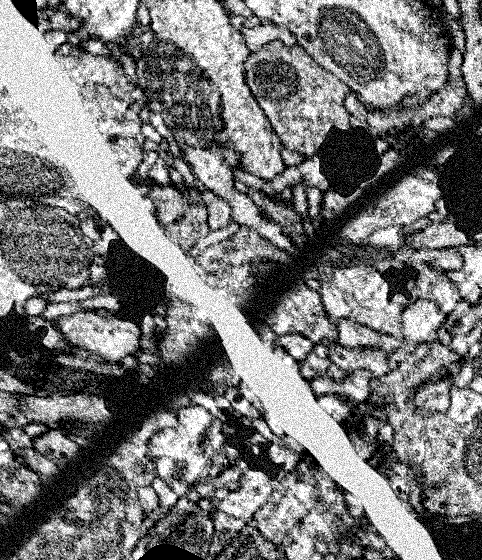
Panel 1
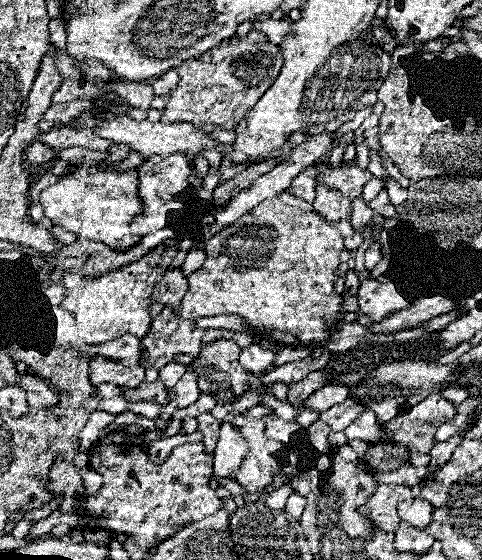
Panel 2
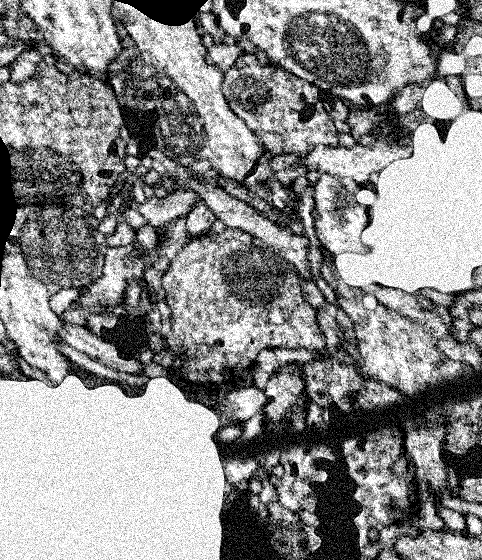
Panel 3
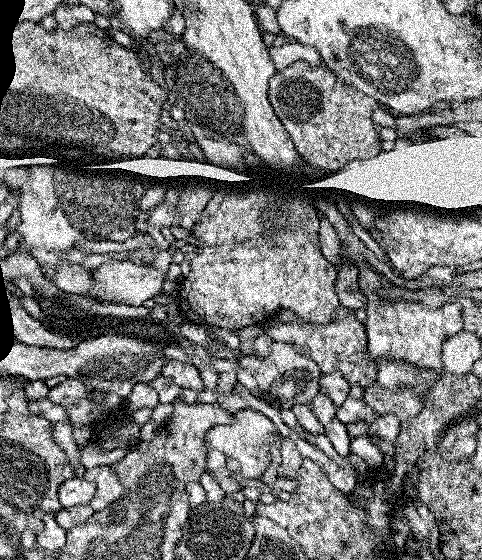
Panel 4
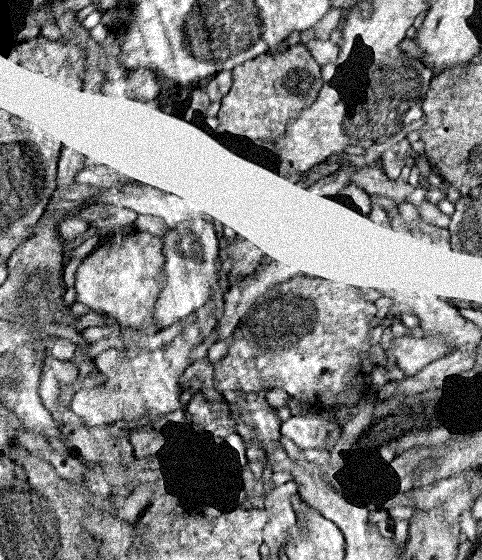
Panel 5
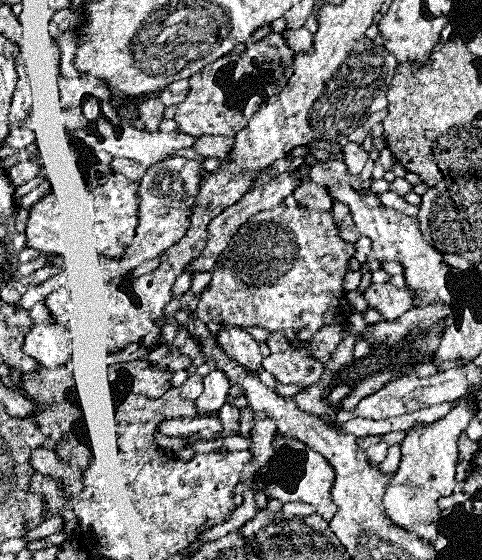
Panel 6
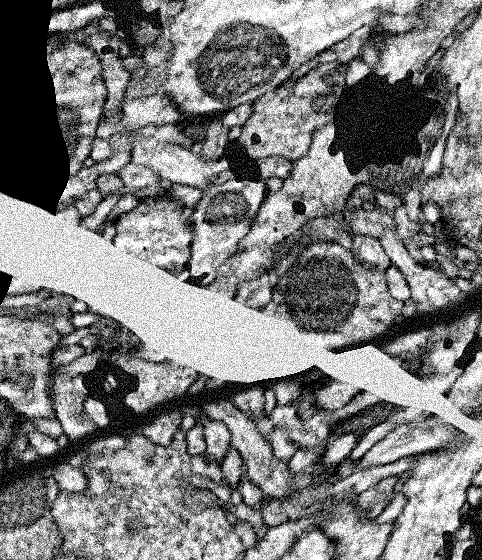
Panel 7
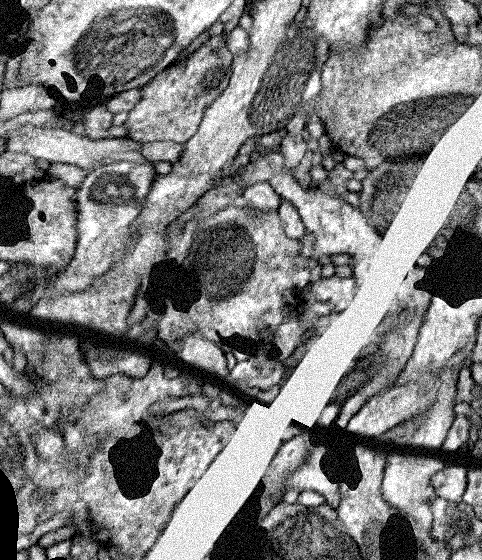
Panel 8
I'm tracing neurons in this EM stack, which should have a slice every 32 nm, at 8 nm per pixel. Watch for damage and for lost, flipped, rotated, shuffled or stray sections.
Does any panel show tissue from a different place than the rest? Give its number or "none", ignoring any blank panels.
none

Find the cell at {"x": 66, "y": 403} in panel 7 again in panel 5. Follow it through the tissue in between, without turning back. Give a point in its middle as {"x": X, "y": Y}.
{"x": 56, "y": 374}

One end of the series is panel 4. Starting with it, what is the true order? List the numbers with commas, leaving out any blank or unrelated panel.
4, 1, 2, 3, 5, 6, 8, 7

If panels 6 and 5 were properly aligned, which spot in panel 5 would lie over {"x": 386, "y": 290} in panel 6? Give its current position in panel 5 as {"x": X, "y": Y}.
{"x": 405, "y": 343}

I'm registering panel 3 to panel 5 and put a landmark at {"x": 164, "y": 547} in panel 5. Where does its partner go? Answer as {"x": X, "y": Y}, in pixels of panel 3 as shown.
{"x": 380, "y": 465}

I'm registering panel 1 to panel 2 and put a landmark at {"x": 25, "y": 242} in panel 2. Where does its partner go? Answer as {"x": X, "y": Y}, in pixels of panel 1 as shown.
{"x": 456, "y": 238}

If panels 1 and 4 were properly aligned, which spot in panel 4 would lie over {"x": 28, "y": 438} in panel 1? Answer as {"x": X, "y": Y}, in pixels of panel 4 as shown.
{"x": 47, "y": 388}

